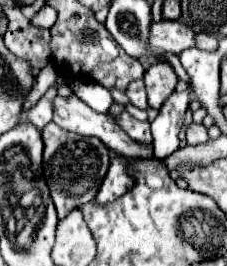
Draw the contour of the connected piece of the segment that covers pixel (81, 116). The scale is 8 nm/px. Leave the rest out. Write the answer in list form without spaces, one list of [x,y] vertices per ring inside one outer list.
[[[57,95],[53,99],[53,123],[57,123],[65,131],[73,131],[85,137],[97,137],[121,157],[129,157],[129,159],[153,157],[151,145],[135,145],[135,141],[131,141],[131,137],[127,137],[119,129],[119,125],[113,123],[111,115],[95,113],[77,95],[71,97]]]

